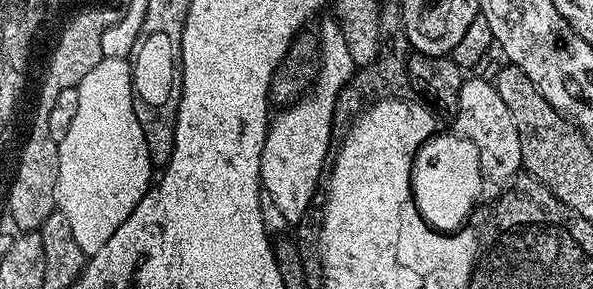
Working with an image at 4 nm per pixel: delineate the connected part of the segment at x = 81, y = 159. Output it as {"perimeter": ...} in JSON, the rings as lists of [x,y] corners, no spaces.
{"perimeter":[[[102,59],[89,73],[85,73],[83,82],[77,88],[79,96],[75,99],[75,116],[71,119],[71,124],[67,127],[63,139],[58,140],[59,145],[59,172],[57,173],[57,185],[55,186],[55,202],[57,210],[65,213],[69,217],[69,229],[75,235],[77,245],[81,245],[84,253],[94,253],[99,250],[99,244],[107,240],[107,236],[115,232],[116,227],[120,227],[123,220],[131,216],[131,211],[137,209],[139,196],[144,195],[149,189],[147,183],[147,167],[149,168],[149,152],[147,150],[147,134],[142,131],[139,118],[133,114],[133,88],[131,86],[131,64],[126,59]]]}

